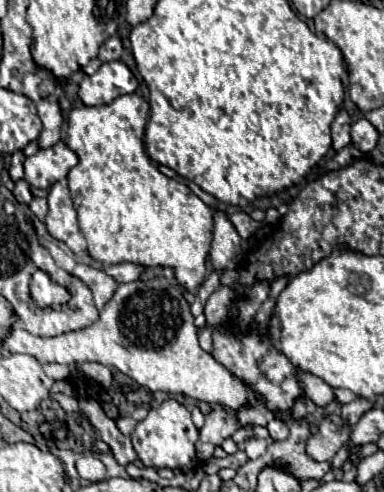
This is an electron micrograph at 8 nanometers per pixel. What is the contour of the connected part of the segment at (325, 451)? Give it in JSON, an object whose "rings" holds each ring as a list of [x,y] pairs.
{"rings":[[[327,415],[317,433],[311,435],[307,443],[307,453],[315,461],[331,461],[333,455],[349,441],[349,435],[351,427],[341,419],[341,415]]]}

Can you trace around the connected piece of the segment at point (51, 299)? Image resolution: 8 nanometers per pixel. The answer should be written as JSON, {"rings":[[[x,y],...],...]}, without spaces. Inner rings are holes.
{"rings":[[[37,271],[31,279],[31,297],[39,307],[51,307],[51,305],[63,305],[69,301],[69,291],[49,279],[47,273]]]}

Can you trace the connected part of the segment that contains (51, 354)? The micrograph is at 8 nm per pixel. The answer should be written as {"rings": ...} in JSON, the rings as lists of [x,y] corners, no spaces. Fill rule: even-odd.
{"rings":[[[153,277],[149,281],[133,281],[133,283],[121,283],[113,297],[105,303],[101,309],[99,319],[77,331],[69,331],[55,337],[37,337],[23,329],[23,325],[13,325],[11,335],[3,341],[3,349],[11,353],[27,353],[33,355],[39,363],[83,363],[83,361],[95,361],[109,369],[117,369],[131,377],[135,383],[149,391],[163,391],[163,393],[183,393],[195,401],[205,401],[211,405],[221,405],[231,411],[239,411],[243,407],[253,407],[259,399],[259,393],[253,391],[249,385],[245,385],[239,377],[235,377],[229,369],[225,369],[221,363],[213,359],[213,355],[205,353],[199,347],[197,331],[193,325],[193,315],[189,311],[189,303],[185,301],[183,293],[171,285],[165,277]]]}

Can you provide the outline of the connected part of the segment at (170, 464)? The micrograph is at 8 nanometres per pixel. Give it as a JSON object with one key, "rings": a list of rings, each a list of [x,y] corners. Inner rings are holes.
{"rings":[[[167,399],[159,407],[151,407],[149,415],[137,423],[135,431],[131,433],[133,449],[137,457],[147,467],[167,467],[167,469],[189,469],[193,465],[195,441],[199,431],[191,421],[191,413],[177,401]]]}

